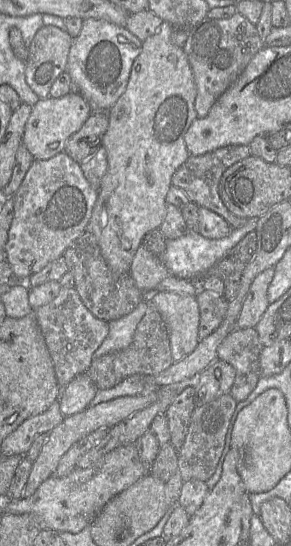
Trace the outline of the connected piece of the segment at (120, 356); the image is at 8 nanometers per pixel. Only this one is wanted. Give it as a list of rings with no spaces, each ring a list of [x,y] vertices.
[[[152,300],[146,304],[146,313],[136,328],[132,343],[123,350],[92,359],[86,373],[97,390],[110,389],[133,375],[156,376],[174,363],[166,324]]]

